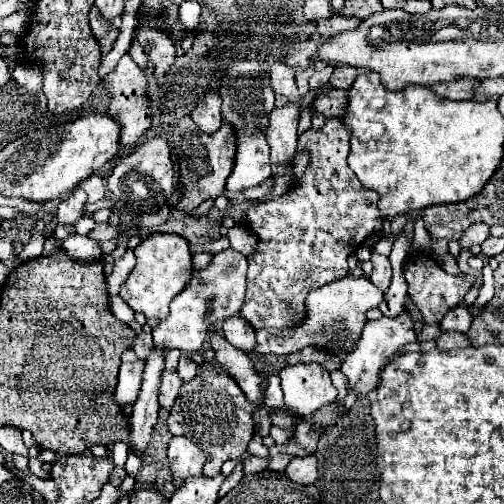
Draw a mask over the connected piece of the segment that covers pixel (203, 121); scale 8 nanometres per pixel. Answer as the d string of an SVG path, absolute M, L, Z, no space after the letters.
M209 93L209 95L205 95L205 99L199 101L199 105L191 111L191 119L197 123L197 127L199 127L201 131L205 131L205 133L215 133L215 131L223 125L219 107L221 107L221 97L219 97L217 93Z

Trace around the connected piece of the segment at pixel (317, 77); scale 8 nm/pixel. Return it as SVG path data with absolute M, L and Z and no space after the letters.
M325 65L323 69L315 71L315 75L309 79L309 89L311 89L311 91L317 91L317 89L321 89L323 85L327 85L331 73L333 73L333 65Z

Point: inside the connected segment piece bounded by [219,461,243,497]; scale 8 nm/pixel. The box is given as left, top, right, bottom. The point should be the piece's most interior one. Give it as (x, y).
(237, 475)

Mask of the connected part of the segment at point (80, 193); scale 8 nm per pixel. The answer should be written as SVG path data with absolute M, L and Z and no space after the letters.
M79 187L67 199L63 199L57 207L57 217L61 225L75 225L85 215L87 193Z

